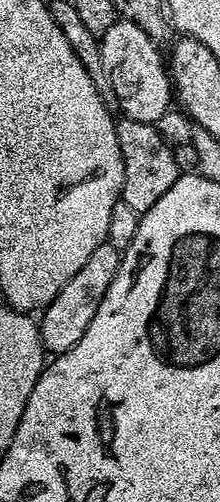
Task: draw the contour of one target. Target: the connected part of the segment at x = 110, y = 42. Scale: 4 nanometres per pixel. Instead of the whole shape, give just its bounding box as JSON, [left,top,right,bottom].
[100,19,174,124]

